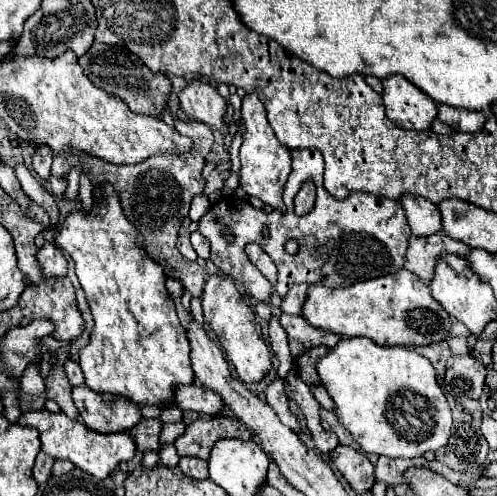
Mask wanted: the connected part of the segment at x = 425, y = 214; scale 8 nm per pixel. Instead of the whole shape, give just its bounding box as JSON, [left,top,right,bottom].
[399,197,441,237]

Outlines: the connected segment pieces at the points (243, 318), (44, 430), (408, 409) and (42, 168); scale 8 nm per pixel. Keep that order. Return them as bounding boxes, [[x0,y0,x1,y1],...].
[[201,275,271,383],[19,409,137,479],[317,337,453,459],[33,145,51,181]]

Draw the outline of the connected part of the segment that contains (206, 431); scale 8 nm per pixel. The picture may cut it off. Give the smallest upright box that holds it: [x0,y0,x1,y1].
[175,417,251,459]

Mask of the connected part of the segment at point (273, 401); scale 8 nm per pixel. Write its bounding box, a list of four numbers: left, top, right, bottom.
[265,375,299,431]

